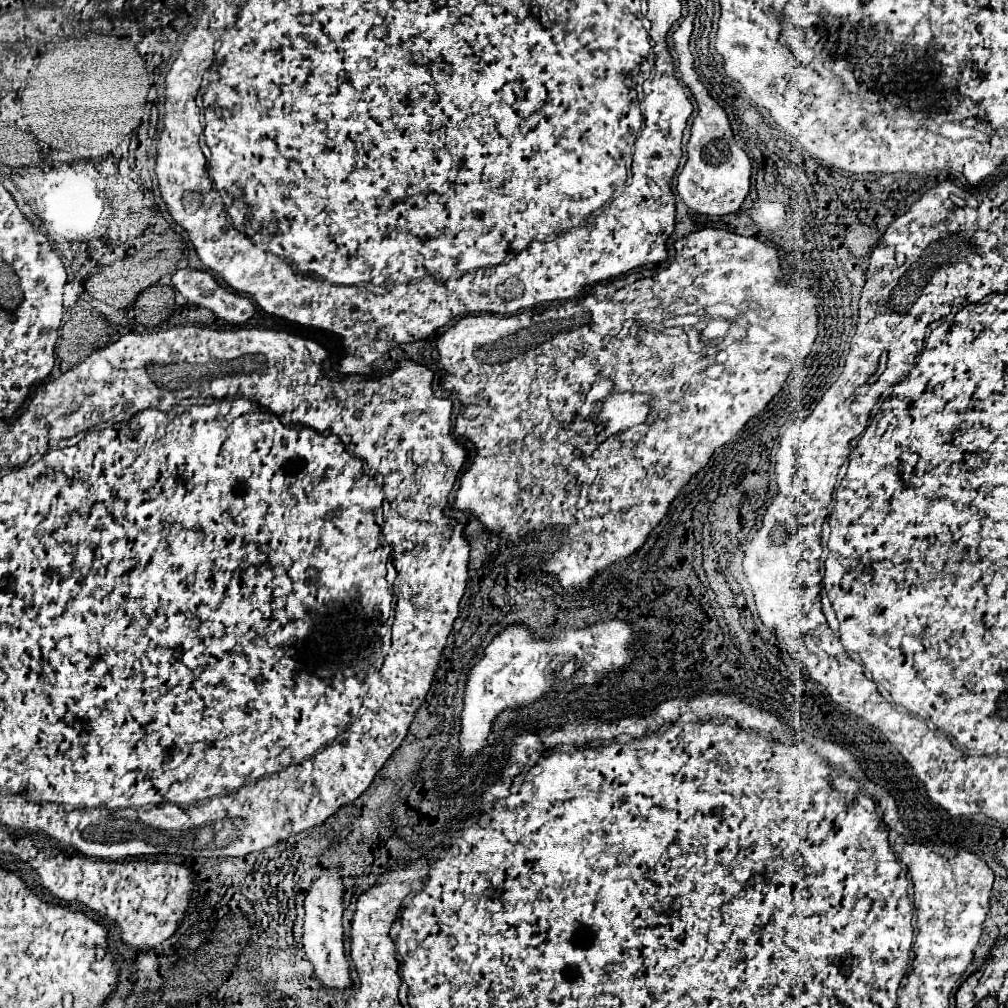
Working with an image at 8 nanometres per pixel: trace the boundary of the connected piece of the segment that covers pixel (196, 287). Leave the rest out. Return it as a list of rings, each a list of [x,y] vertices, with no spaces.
[[[183,267],[175,271],[175,275],[171,277],[171,285],[189,303],[211,309],[217,317],[225,319],[231,325],[243,325],[253,317],[251,299],[219,287],[211,273]]]

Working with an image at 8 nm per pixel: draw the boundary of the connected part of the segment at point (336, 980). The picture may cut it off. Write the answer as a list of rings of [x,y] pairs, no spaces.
[[[329,869],[319,875],[303,901],[305,919],[303,919],[303,949],[309,961],[315,965],[315,973],[325,987],[343,993],[351,987],[349,963],[343,955],[343,875],[339,869]]]

